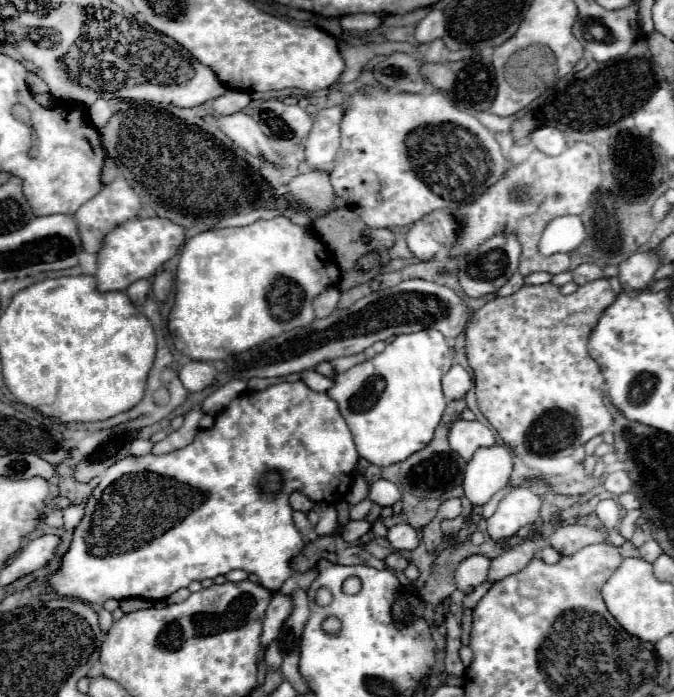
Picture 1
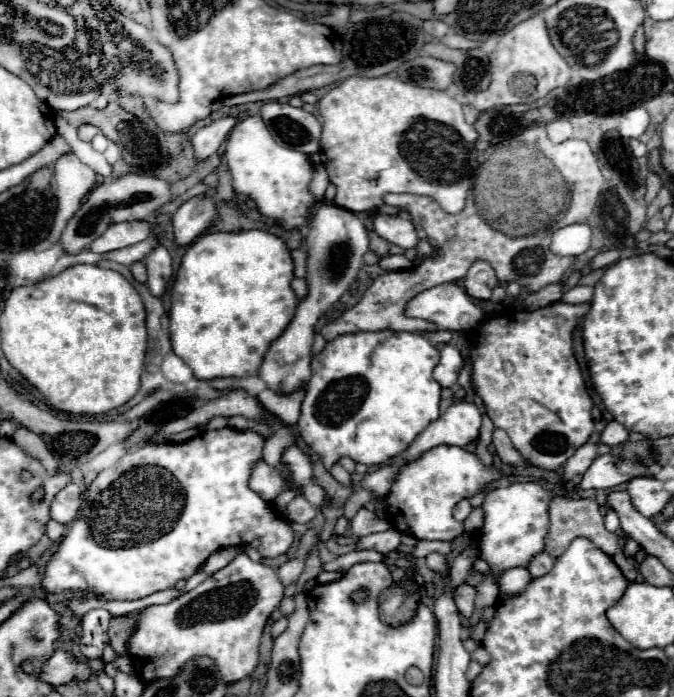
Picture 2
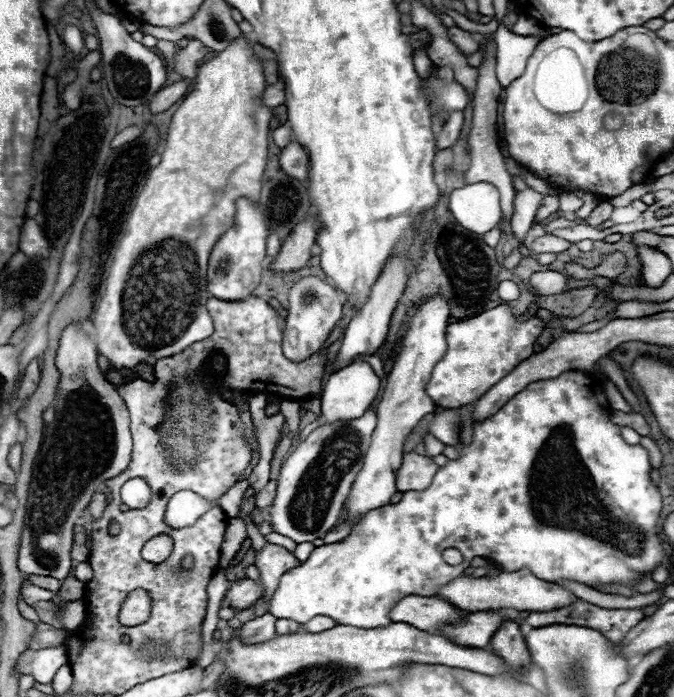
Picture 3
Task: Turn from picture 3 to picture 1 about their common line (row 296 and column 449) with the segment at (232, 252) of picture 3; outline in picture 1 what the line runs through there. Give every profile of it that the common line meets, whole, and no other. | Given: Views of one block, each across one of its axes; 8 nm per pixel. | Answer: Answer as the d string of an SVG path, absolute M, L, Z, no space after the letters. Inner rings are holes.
M434 210L414 222L406 232L410 252L420 260L434 258L442 248L450 248L458 236L458 222L448 210Z

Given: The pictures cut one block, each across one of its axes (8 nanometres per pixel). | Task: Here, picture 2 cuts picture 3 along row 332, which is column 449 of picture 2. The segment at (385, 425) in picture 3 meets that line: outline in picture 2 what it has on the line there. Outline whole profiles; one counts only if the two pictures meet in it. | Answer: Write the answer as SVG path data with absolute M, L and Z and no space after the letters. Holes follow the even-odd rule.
M466 400L452 402L450 408L444 414L440 414L438 420L430 422L430 426L408 446L406 460L414 460L422 452L440 444L466 446L478 438L480 426L482 416L476 404Z

